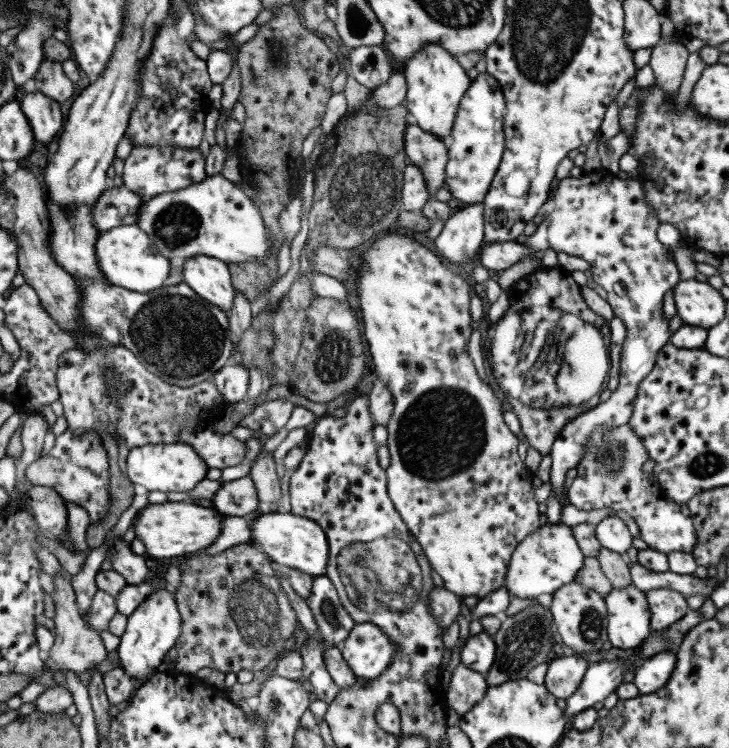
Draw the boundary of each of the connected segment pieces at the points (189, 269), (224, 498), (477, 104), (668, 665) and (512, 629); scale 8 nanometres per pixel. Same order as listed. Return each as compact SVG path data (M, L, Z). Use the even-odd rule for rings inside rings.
M194 256L184 262L184 283L226 314L234 306L235 288L228 265L210 256Z
M249 475L220 482L211 500L211 507L222 516L249 517L260 504L254 481Z
M486 72L478 73L460 101L452 135L447 141L445 183L451 196L466 206L484 200L500 166L505 149L503 114L506 105L506 97L497 80Z
M668 650L658 653L633 668L634 680L632 682L637 685L642 695L655 693L668 682L675 666L675 652Z
M521 604L520 610L501 622L501 627L493 639L496 645L495 659L484 677L487 686L498 686L510 680L520 680L542 662L549 662L554 657L557 647L554 642L555 622L551 608L544 604Z

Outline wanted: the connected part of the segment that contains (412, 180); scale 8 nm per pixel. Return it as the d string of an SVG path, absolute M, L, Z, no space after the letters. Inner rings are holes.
M408 162L403 174L402 204L403 210L422 210L428 202L430 193L422 169Z

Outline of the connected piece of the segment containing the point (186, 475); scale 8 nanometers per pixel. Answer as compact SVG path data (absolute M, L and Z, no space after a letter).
M187 443L149 444L131 448L124 457L123 467L127 477L143 490L160 490L160 492L186 492L192 490L200 480L204 480L209 466L196 454L195 449Z

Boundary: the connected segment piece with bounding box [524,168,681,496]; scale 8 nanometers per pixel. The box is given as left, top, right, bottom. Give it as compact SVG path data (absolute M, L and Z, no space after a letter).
M601 168L580 178L569 176L562 179L552 198L555 204L553 212L538 221L536 232L527 237L524 245L542 252L551 248L588 262L594 282L607 292L606 300L613 314L626 327L618 388L605 403L598 403L565 424L557 432L549 450L553 462L550 471L552 495L558 496L566 482L566 472L582 460L595 426L613 429L629 422L640 383L654 369L659 350L671 338L669 320L663 312L664 296L681 281L672 250L658 241L657 231L661 223L647 203L638 179L621 179Z

